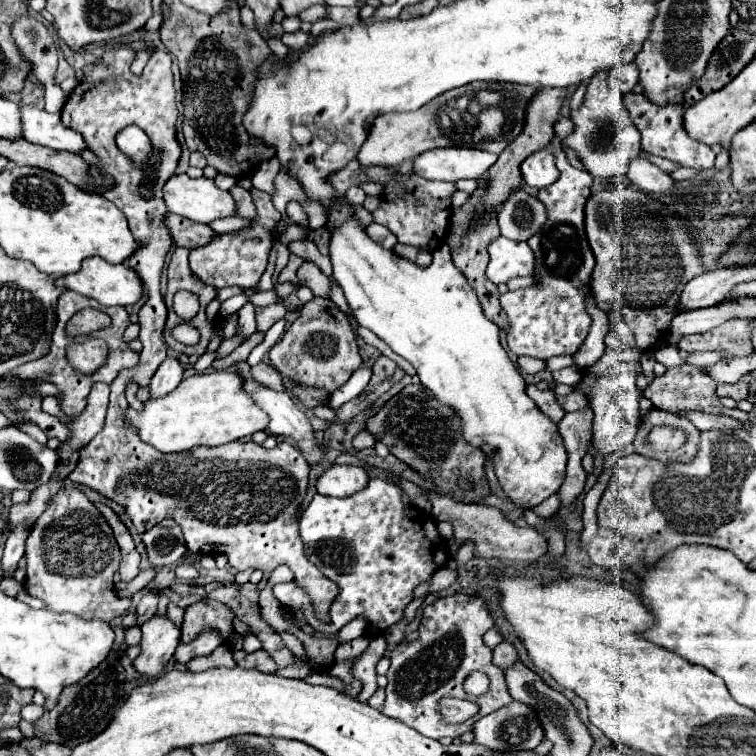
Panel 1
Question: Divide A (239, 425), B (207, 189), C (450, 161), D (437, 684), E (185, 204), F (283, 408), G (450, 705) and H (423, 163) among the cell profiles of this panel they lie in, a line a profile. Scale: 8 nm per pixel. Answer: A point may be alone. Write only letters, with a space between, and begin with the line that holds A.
A
B E
C H
D
F
G

